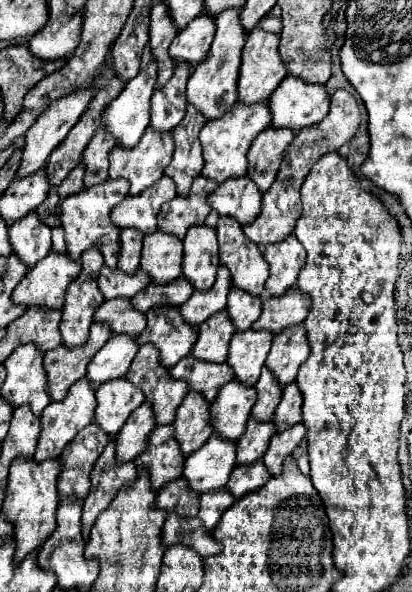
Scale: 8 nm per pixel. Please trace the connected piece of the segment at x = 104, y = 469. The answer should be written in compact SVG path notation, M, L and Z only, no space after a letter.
M116 438L108 442L104 452L96 460L90 480L92 480L92 488L84 500L84 512L82 512L84 534L90 532L98 514L110 506L116 492L128 482L136 480L136 464L132 464L132 460L124 464L116 464Z

